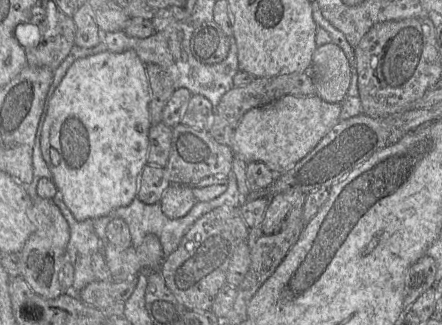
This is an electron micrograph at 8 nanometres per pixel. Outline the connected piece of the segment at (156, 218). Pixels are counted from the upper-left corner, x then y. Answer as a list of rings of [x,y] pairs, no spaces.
[[[231,171],[228,176],[228,187],[223,194],[210,201],[197,201],[189,213],[184,217],[178,219],[170,219],[163,213],[160,202],[155,204],[145,204],[136,197],[128,206],[117,208],[110,212],[108,215],[94,219],[94,230],[101,241],[107,241],[106,227],[108,223],[115,218],[121,218],[127,223],[129,227],[132,247],[139,247],[147,234],[155,234],[158,236],[161,242],[163,256],[165,259],[177,249],[183,236],[203,215],[223,205],[239,207],[243,202],[244,201],[242,200],[238,190],[237,180]]]

